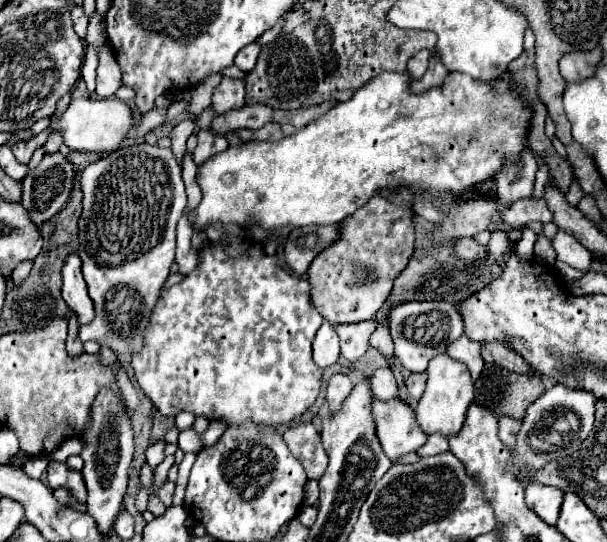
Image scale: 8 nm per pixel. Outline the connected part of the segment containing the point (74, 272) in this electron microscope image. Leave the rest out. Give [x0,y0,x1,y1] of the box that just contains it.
[62,253,92,325]

